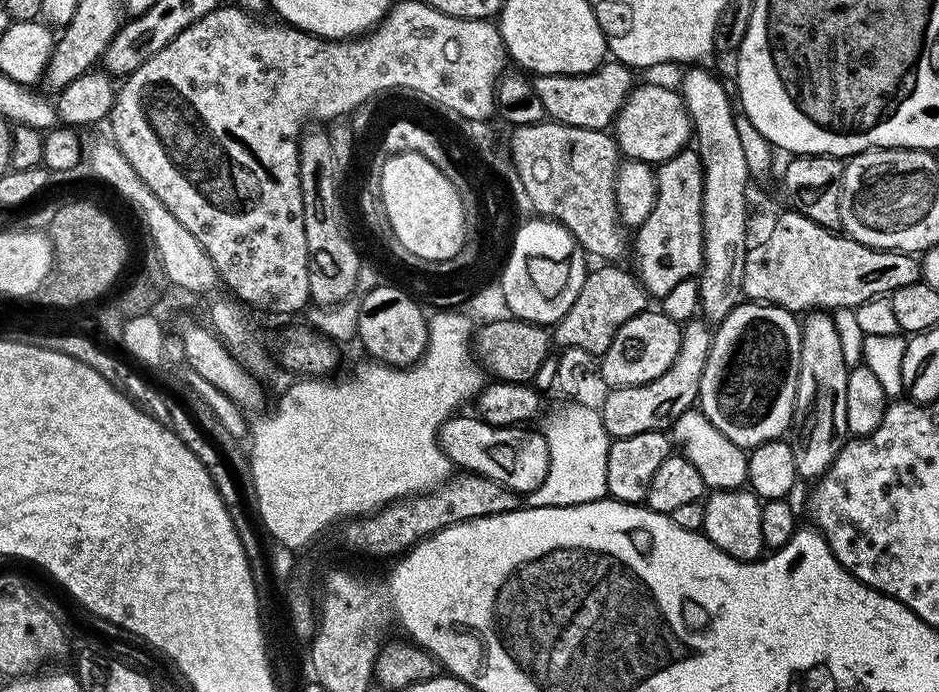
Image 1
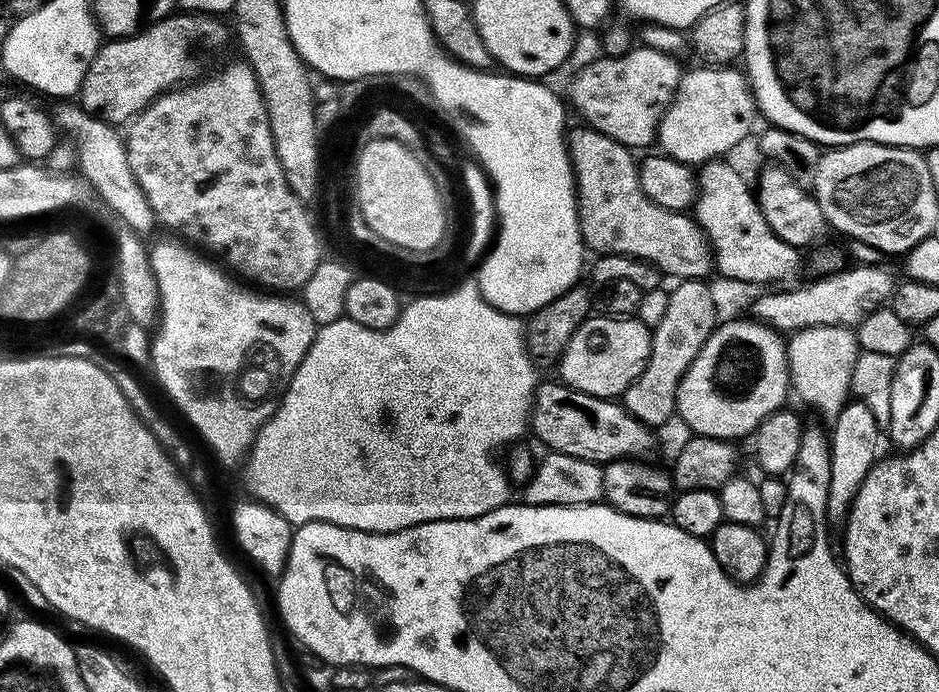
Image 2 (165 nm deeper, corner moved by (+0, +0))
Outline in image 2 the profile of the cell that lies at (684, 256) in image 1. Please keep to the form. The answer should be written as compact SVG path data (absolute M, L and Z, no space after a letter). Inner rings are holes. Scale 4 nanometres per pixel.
M727 159L709 160L699 169L694 219L706 234L706 238L712 242L712 259L715 271L719 275L759 286L776 286L779 285L776 284L779 280L792 280L799 274L801 249L792 247L776 236L774 230L767 224L750 184L729 166Z

